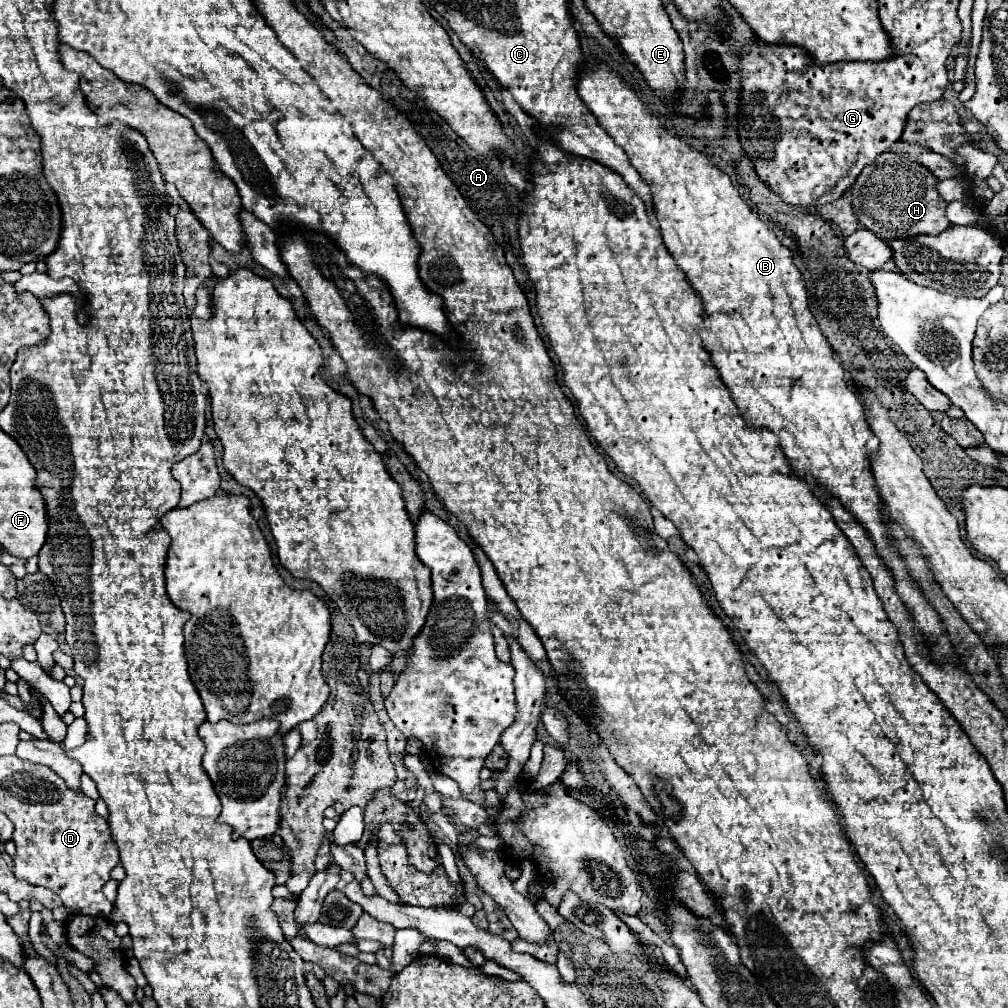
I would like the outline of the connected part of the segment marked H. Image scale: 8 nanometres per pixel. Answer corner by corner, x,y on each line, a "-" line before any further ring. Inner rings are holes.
882,153
868,165
852,187
852,207
858,221
882,239
904,239
914,235
938,235
950,227
944,211
946,201
936,191
936,177
916,161
896,153

